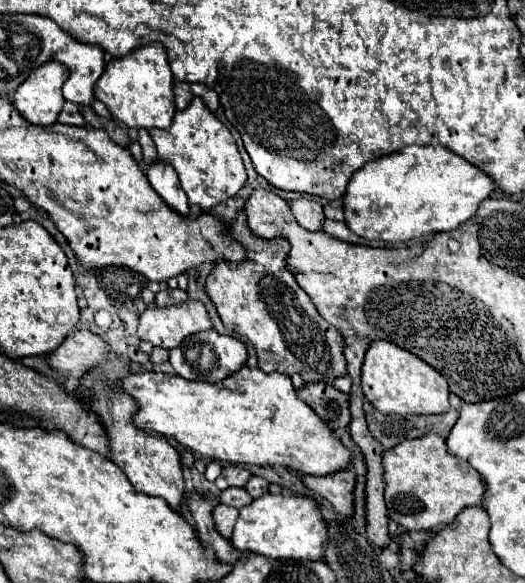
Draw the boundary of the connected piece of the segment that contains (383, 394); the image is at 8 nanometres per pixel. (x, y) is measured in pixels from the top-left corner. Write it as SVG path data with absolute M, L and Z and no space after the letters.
M372 341L366 351L362 365L362 391L364 397L382 413L398 413L398 415L436 415L444 413L448 405L448 385L446 379L426 365L420 357L384 341Z

